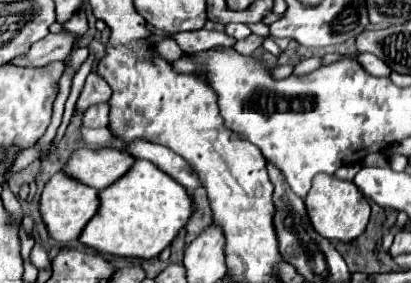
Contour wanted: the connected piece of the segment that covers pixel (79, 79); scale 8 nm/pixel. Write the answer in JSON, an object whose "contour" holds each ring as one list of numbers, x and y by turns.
{"contour":[[90,54,85,62,81,65,77,73,75,74,72,85,70,89,70,94,65,103,65,109,63,113,62,123,58,128,57,134,53,140,55,148,58,147,60,138,65,135,66,129,70,123,71,117,73,115,76,102,84,86,85,80,88,74,92,71,93,62,95,55]]}

